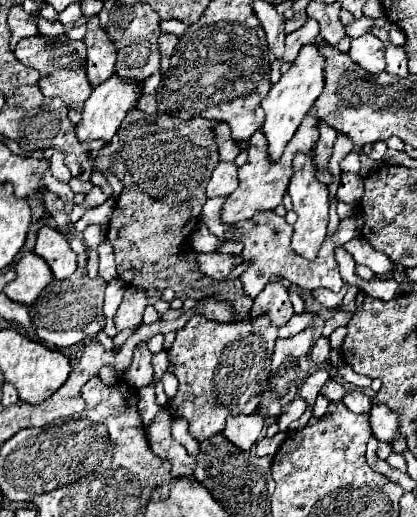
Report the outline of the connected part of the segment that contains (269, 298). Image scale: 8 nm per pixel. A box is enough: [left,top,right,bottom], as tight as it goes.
[250,280,294,326]

